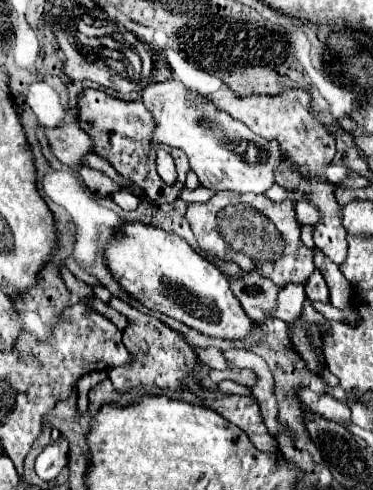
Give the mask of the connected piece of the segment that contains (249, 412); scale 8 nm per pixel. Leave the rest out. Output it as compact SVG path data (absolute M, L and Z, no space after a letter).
M197 385L197 395L205 399L205 405L215 409L219 415L241 427L253 445L259 451L273 453L279 449L277 437L269 433L257 399L253 395L225 395L225 393L209 393Z

